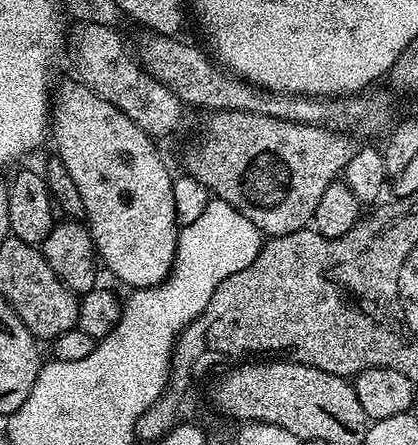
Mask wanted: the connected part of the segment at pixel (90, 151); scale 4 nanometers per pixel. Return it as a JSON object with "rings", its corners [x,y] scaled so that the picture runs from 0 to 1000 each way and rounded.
{"rings":[[[182,180],[158,187],[136,211],[132,204],[129,227],[120,238],[120,283],[127,294],[134,290],[132,344],[148,360],[148,369],[158,369],[158,387],[167,387],[167,404],[177,404],[177,413],[187,413],[187,440],[196,440],[201,461],[199,497],[208,506],[211,528],[220,533],[220,544],[230,553],[232,582],[282,631],[299,634],[306,647],[349,652],[359,643],[380,643],[400,627],[402,613],[411,609],[411,587],[421,582],[426,501],[416,467],[416,422],[411,420],[416,400],[414,393],[402,393],[402,373],[383,357],[383,346],[373,339],[371,324],[364,321],[371,317],[340,288],[330,288],[330,279],[321,279],[321,270],[311,270],[311,261],[301,261],[282,243],[273,243],[273,234],[244,225],[244,216],[234,216],[213,193]]]}

